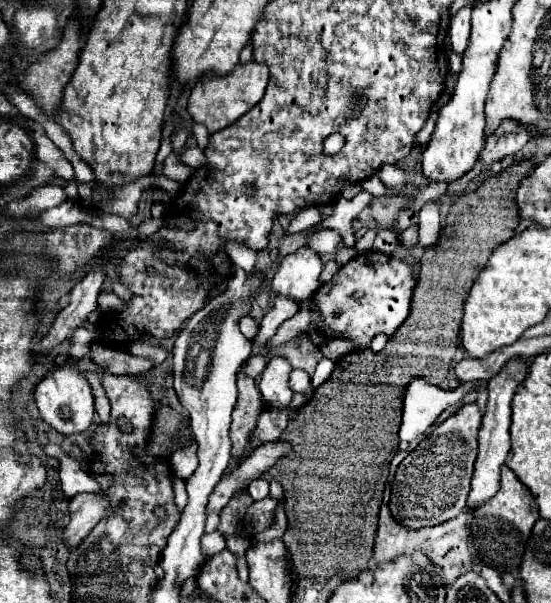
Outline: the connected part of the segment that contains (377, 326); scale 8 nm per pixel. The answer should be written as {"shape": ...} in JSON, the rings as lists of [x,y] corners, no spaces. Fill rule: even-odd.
{"shape":[[[364,251],[350,259],[340,271],[328,281],[318,287],[312,301],[320,313],[320,325],[316,327],[326,339],[344,339],[352,343],[352,351],[364,351],[370,347],[370,341],[384,333],[392,337],[398,327],[410,315],[410,301],[416,287],[414,267],[408,265],[404,259],[394,255],[386,255],[380,251]],[[362,289],[364,297],[354,299],[352,293]],[[340,309],[340,317],[332,317],[332,313]]]}

